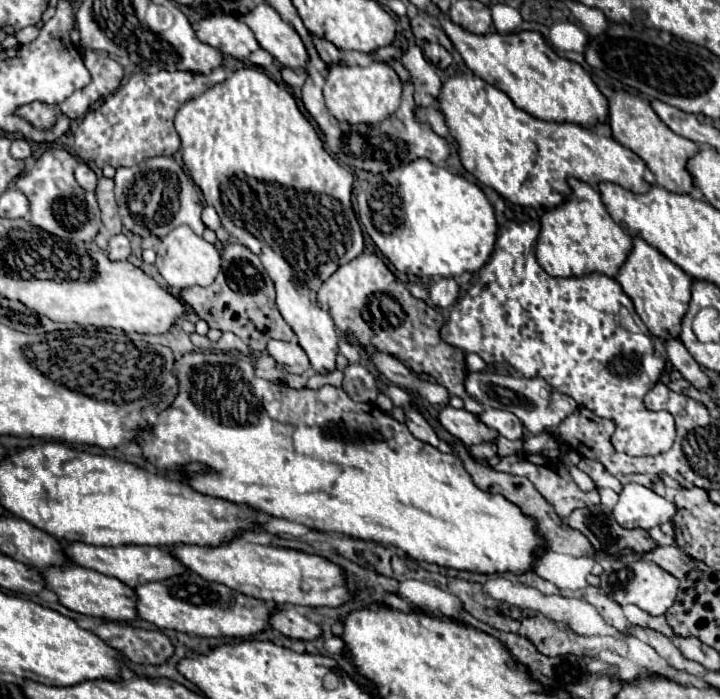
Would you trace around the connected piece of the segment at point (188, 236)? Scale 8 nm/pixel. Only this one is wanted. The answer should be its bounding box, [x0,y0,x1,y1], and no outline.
[156,227,222,291]

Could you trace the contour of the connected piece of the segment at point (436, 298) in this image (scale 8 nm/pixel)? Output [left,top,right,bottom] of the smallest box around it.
[428,277,460,307]

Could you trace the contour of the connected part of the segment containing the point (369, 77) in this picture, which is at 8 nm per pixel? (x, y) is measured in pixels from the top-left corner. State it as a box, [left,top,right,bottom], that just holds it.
[324,63,402,123]

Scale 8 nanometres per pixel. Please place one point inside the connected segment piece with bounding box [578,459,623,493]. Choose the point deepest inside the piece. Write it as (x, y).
(603, 479)

